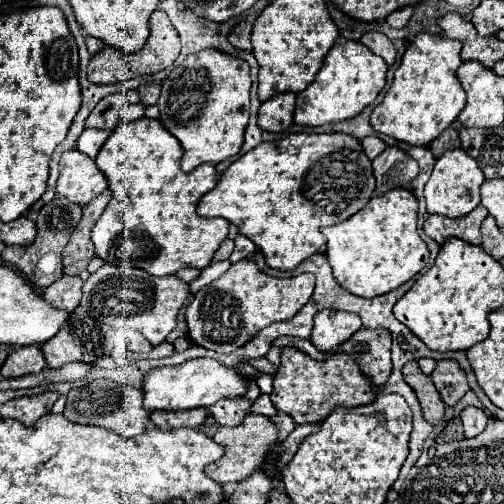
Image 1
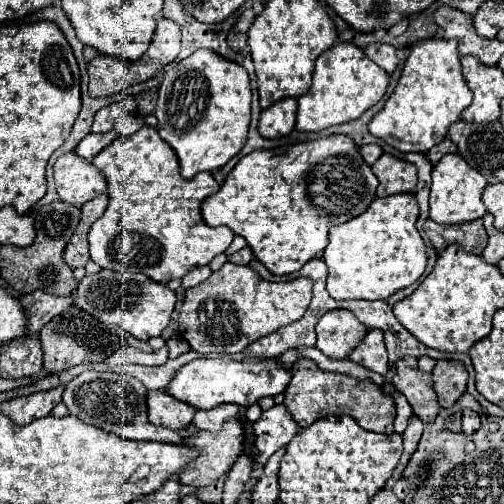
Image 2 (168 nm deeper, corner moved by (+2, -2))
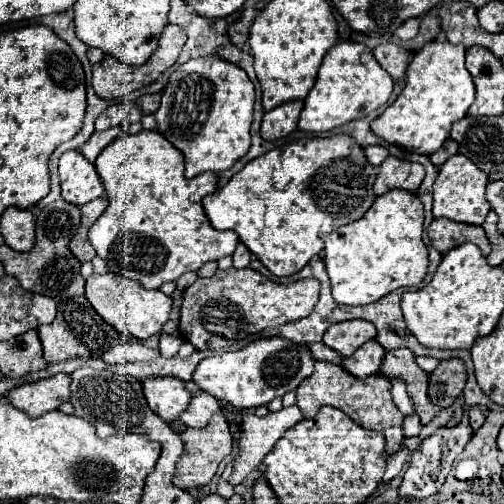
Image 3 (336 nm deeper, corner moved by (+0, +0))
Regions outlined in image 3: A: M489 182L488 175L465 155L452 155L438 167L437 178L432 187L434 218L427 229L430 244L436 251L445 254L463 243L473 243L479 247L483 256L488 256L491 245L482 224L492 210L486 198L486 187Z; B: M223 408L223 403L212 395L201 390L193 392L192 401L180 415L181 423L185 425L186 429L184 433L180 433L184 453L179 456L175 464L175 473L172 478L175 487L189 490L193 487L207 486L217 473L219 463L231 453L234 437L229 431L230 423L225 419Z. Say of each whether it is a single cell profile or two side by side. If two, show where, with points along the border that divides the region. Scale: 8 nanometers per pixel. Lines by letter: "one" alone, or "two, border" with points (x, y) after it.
A: two, border (434, 218), (450, 218), (456, 222), (466, 222), (481, 226)
B: two, border (222, 412), (214, 413), (202, 427), (186, 428)

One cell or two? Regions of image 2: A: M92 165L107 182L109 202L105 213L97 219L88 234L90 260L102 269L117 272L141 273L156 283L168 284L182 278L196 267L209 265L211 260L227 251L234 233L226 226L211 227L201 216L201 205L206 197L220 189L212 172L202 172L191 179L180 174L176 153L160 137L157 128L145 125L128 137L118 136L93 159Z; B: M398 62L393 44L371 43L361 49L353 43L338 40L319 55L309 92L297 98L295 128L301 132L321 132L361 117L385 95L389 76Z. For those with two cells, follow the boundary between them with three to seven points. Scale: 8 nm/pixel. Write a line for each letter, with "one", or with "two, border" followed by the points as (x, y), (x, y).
A: one
B: two, border (364, 49), (364, 52), (389, 74)

